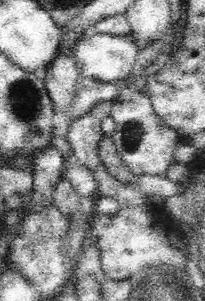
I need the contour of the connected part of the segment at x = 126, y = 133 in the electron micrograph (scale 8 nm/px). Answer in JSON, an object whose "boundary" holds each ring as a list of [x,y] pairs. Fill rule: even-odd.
{"boundary":[[[132,85],[125,87],[119,98],[111,102],[110,117],[116,125],[110,138],[119,151],[124,166],[137,178],[142,175],[165,176],[168,167],[174,163],[173,150],[183,139],[154,114],[146,92],[139,91]]]}

